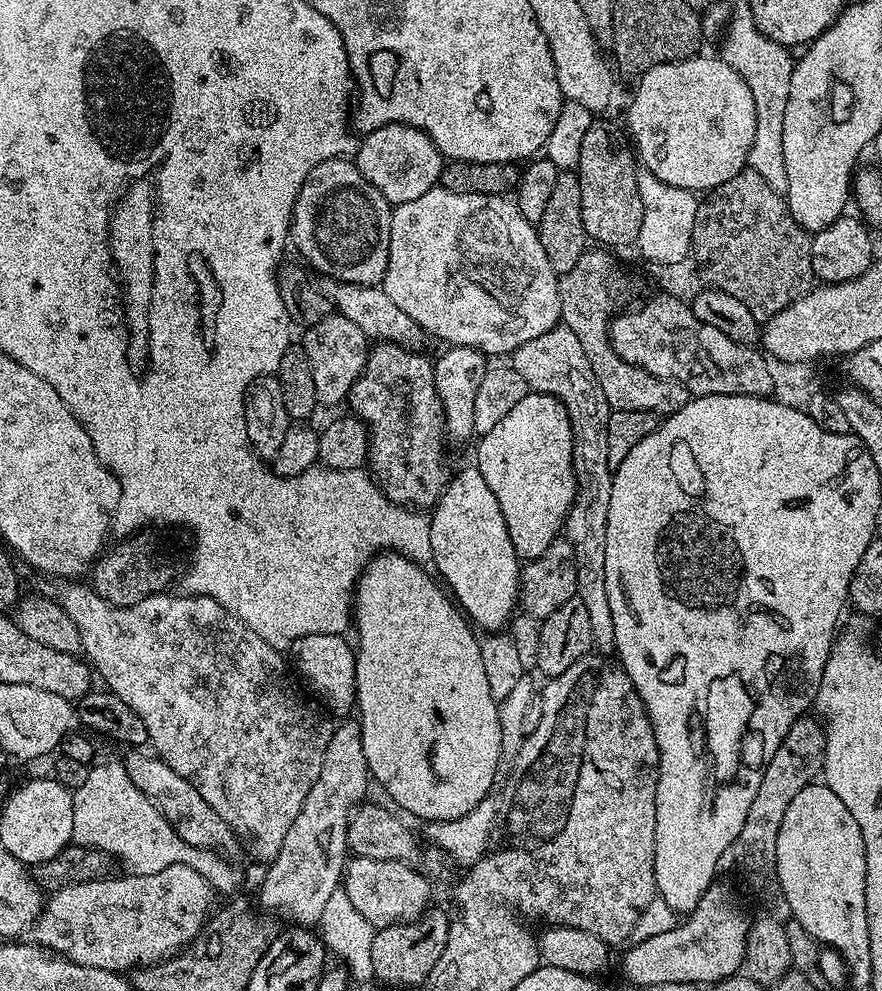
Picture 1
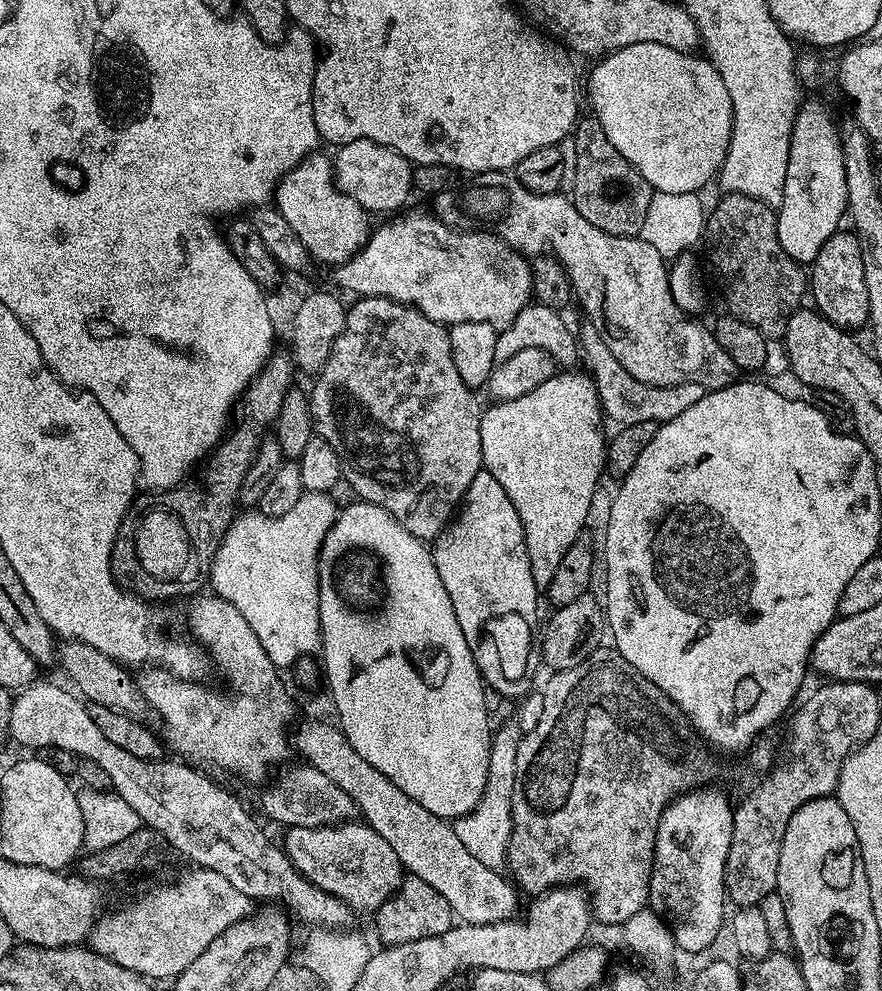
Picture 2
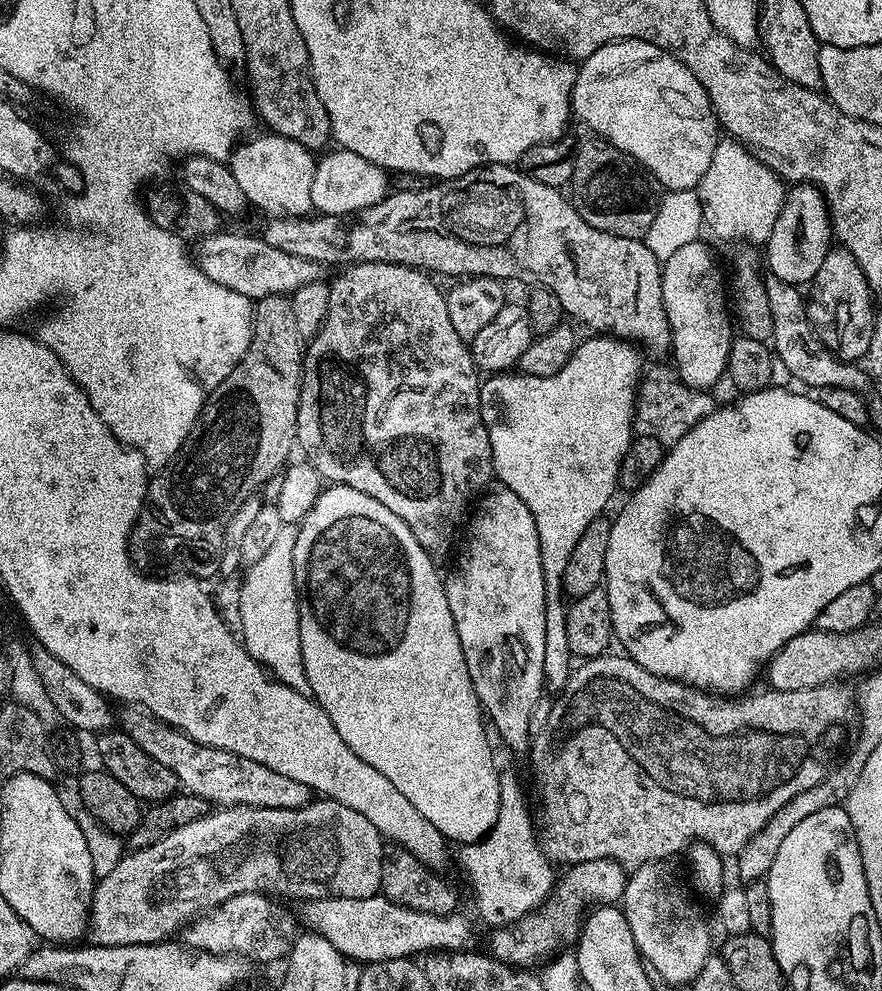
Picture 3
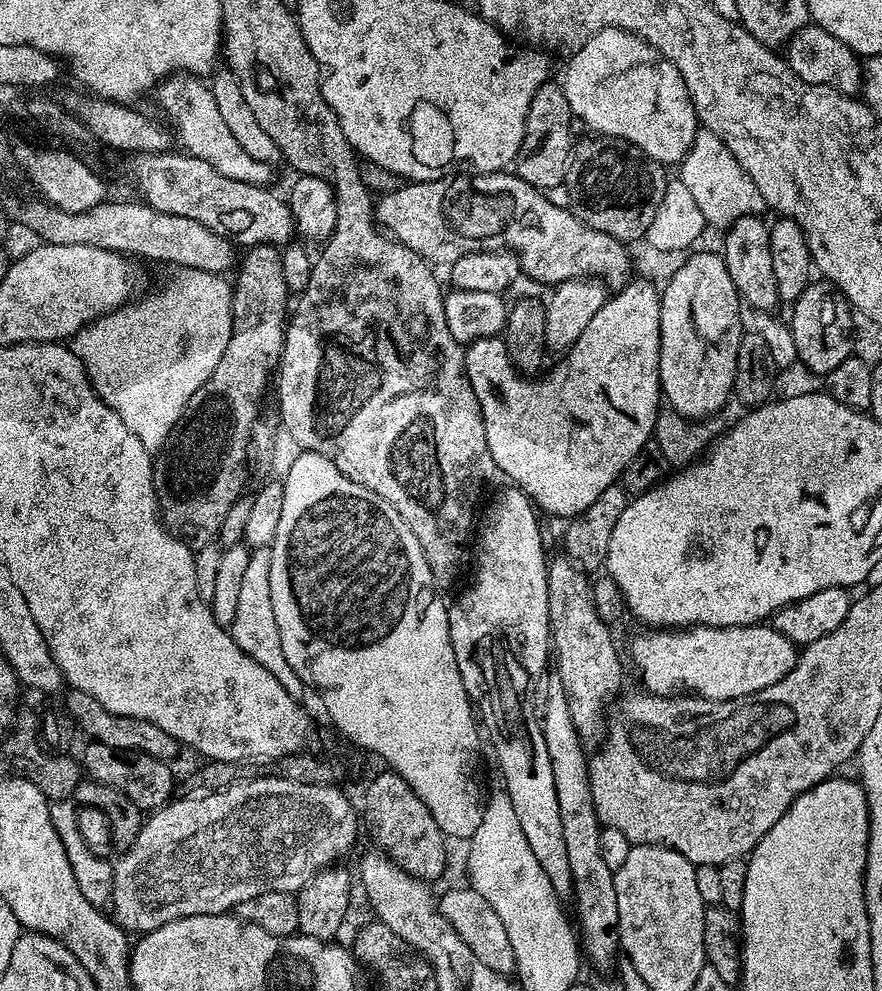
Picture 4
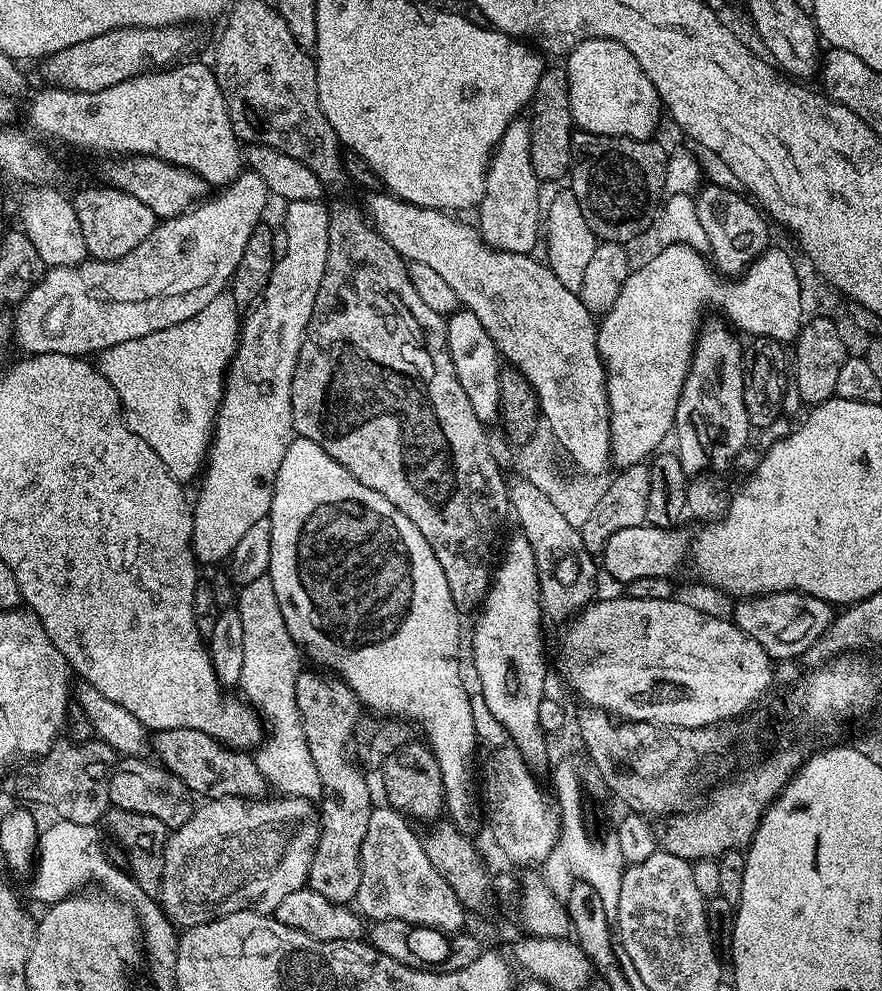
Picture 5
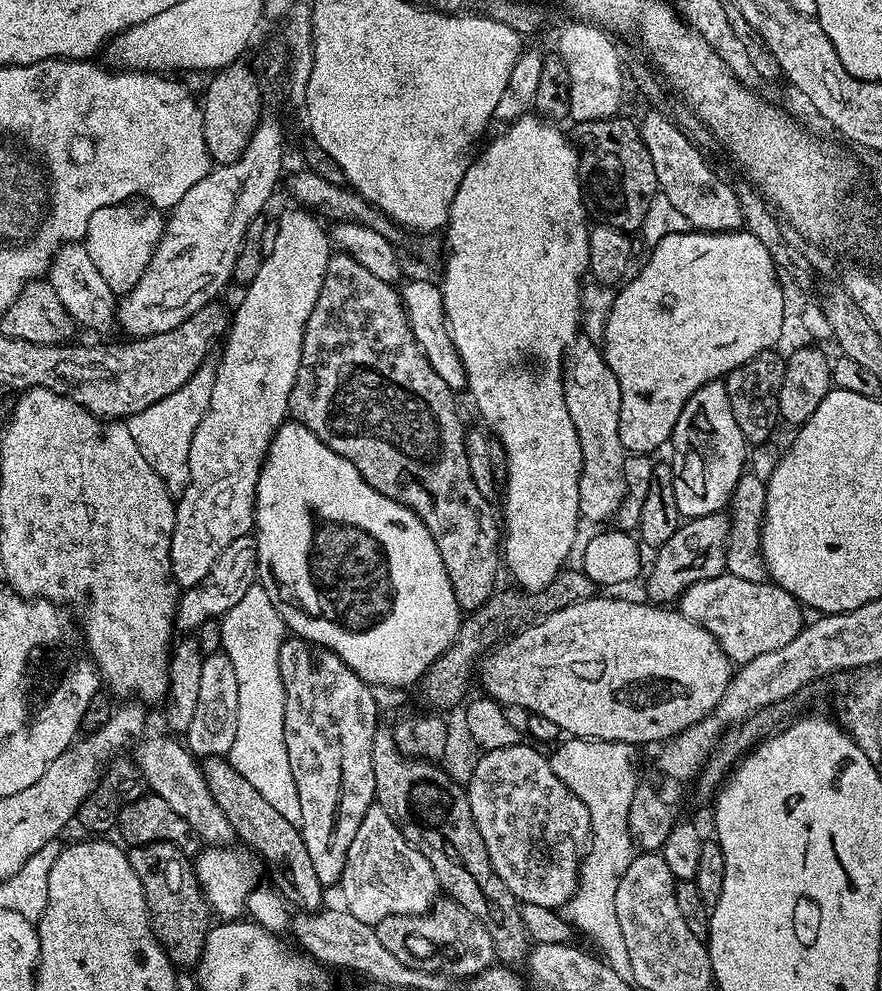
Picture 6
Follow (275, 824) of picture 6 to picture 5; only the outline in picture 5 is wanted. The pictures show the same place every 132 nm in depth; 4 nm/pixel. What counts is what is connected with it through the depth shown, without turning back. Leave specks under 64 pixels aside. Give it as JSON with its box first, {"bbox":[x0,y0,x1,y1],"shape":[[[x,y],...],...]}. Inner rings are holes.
{"bbox":[154,728,270,800],"shape":[[[179,728],[178,730],[162,730],[155,733],[154,748],[156,744],[155,759],[159,761],[163,767],[167,768],[173,777],[176,776],[189,788],[192,792],[204,796],[208,800],[221,800],[227,796],[238,796],[242,800],[255,800],[265,795],[264,791],[269,791],[270,785],[264,779],[262,770],[258,770],[255,759],[247,751],[230,748],[226,744],[219,744],[214,738],[210,738],[210,734],[202,734],[202,730],[186,730]]]}

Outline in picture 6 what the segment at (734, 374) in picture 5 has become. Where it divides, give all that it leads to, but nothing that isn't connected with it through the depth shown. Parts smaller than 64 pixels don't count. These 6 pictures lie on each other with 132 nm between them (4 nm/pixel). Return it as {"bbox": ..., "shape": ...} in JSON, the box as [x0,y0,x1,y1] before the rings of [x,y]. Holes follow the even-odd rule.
{"bbox":[671,380,746,517],"shape":[[[720,380],[703,384],[688,399],[672,431],[671,448],[674,501],[681,517],[724,512],[729,507],[740,476],[746,472],[746,441],[742,430],[738,430],[738,422],[734,422],[727,387]]]}

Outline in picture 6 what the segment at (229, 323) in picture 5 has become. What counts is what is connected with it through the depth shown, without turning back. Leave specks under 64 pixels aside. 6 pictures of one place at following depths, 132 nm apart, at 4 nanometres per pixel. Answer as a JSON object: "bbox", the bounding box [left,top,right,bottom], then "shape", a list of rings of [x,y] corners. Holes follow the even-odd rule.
{"bbox":[127,367,215,494],"shape":[[[201,367],[200,371],[191,376],[181,388],[174,390],[174,394],[154,402],[154,406],[146,406],[146,410],[138,414],[127,417],[128,433],[130,438],[134,438],[134,446],[142,450],[142,458],[150,462],[150,466],[162,477],[164,485],[173,494],[183,492],[188,484],[190,442],[194,438],[194,430],[198,430],[198,422],[202,422],[210,406],[210,394],[215,377],[215,367]]]}

